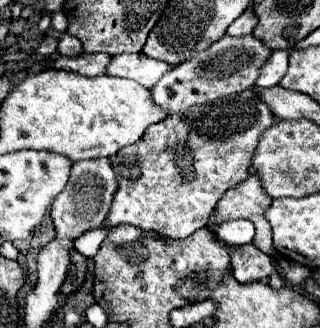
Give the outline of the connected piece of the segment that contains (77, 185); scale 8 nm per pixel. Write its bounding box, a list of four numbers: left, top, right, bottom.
[50,157,118,239]

